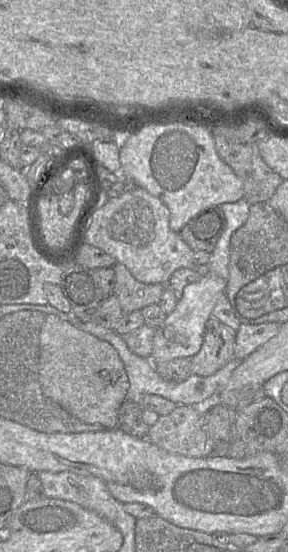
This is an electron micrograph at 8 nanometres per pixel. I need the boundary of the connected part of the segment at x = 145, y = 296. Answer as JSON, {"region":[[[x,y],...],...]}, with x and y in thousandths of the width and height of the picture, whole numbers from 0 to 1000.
{"region":[[[420,476],[392,480],[399,518],[392,534],[413,545],[427,567],[486,563],[528,551],[552,551],[573,516],[500,514],[476,509]]]}

